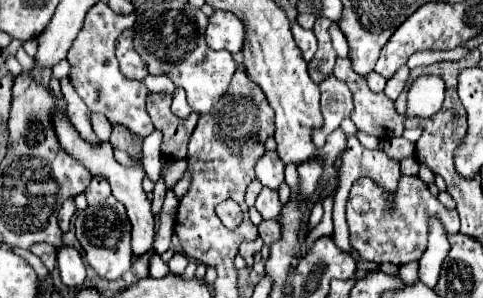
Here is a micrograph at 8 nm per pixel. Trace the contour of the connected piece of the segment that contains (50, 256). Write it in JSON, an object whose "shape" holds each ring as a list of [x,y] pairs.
{"shape":[[[34,244],[30,250],[44,262],[44,266],[46,266],[50,272],[54,270],[54,266],[56,266],[56,252],[54,252],[54,246],[50,246],[50,244]]]}

